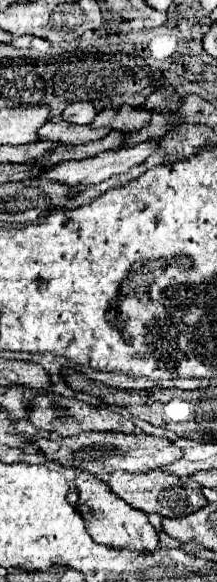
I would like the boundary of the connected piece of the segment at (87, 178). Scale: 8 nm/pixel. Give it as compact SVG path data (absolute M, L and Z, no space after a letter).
M147 139L133 147L121 147L115 151L105 151L81 161L65 161L47 169L41 179L61 181L67 185L97 185L111 175L127 173L131 167L141 165L153 151L159 149L159 139Z

